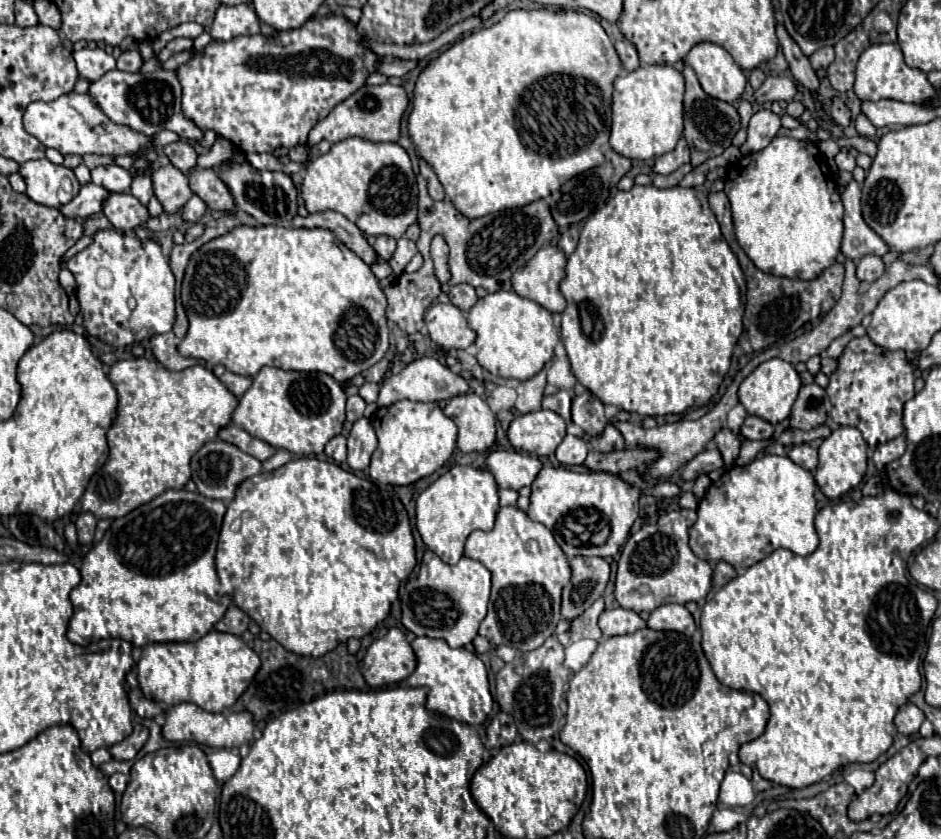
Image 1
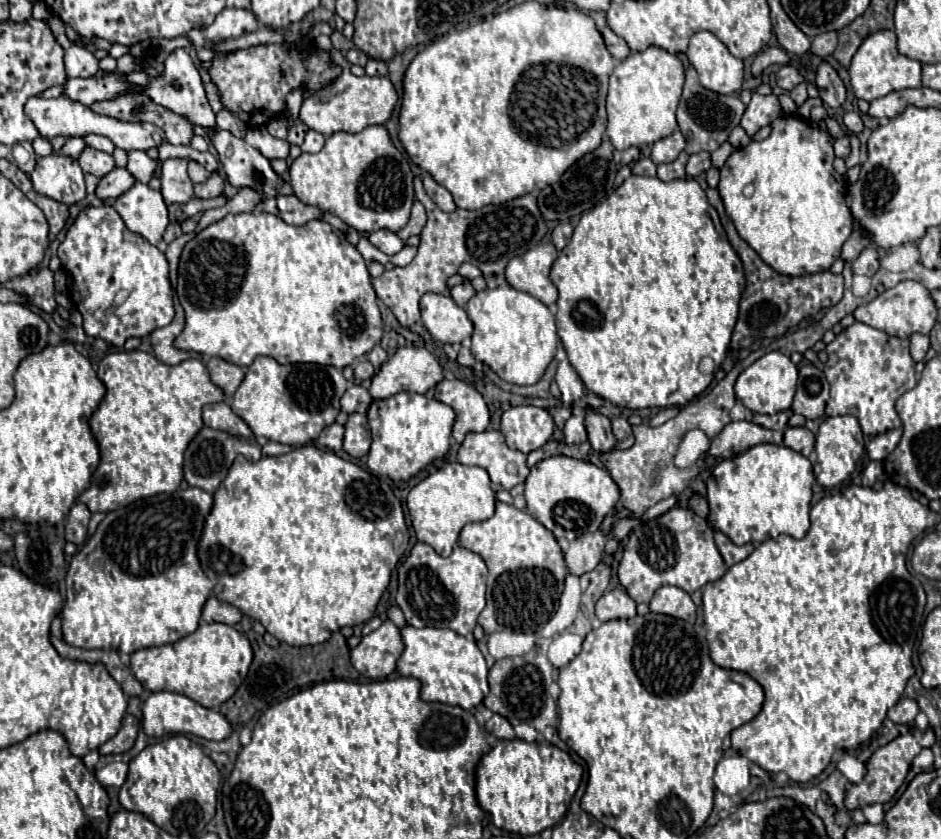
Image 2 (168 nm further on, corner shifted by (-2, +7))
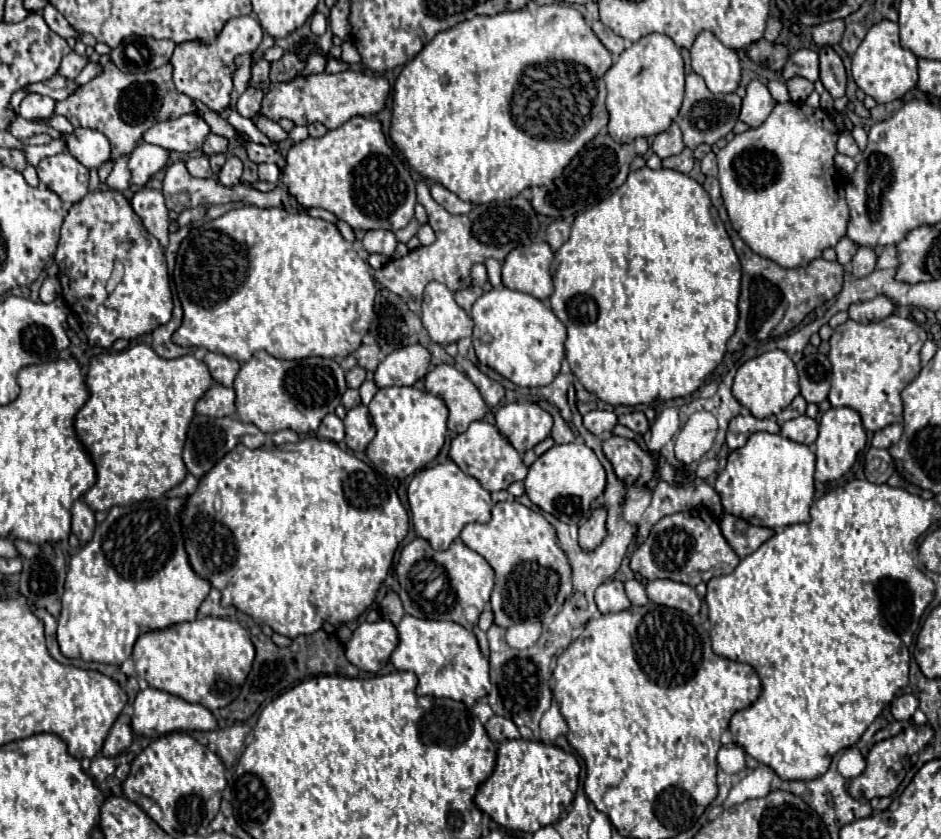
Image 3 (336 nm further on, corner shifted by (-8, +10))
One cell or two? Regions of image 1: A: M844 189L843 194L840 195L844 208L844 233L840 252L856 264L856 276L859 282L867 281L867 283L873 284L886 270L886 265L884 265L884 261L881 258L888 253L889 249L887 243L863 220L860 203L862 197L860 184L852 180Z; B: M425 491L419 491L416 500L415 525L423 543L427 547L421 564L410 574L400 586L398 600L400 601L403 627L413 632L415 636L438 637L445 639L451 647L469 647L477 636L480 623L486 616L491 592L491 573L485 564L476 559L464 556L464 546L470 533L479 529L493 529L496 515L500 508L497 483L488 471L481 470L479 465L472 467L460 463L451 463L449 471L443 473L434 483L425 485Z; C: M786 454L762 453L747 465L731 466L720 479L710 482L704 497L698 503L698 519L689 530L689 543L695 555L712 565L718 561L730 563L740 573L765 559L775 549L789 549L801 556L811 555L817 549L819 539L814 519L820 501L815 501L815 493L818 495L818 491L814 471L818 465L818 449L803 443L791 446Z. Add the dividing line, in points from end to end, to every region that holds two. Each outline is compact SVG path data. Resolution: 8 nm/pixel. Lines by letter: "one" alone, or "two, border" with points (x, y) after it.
A: two, border (881, 257), (876, 254), (866, 254), (855, 263)
B: two, border (427, 548), (449, 564), (456, 563), (464, 556)
C: two, border (786, 456), (800, 465), (813, 474)

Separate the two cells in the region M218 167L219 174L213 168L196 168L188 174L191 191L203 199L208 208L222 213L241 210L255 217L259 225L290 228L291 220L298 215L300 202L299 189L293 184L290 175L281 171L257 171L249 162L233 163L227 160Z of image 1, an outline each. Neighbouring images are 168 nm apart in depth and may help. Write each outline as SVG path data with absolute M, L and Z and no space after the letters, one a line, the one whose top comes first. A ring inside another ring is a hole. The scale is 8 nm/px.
M223 161L218 176L229 188L233 196L235 209L245 211L258 221L259 225L277 225L290 228L291 220L298 215L300 202L299 189L293 184L292 177L281 171L257 171L249 162L233 163Z
M196 168L188 174L190 189L194 195L203 199L211 210L227 213L235 209L233 196L223 180L212 169Z

